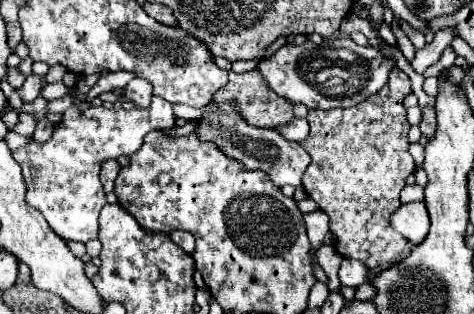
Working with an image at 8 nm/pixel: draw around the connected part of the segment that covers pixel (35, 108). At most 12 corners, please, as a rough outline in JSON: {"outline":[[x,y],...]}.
{"outline":[[39,96],[31,103],[24,103],[19,113],[32,114],[37,122],[46,118],[48,101]]}

